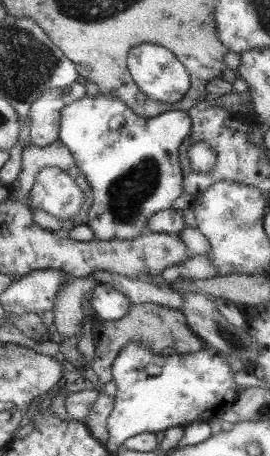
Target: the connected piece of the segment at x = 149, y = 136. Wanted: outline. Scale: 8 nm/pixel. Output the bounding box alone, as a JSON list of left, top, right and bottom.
[58,94,191,240]

